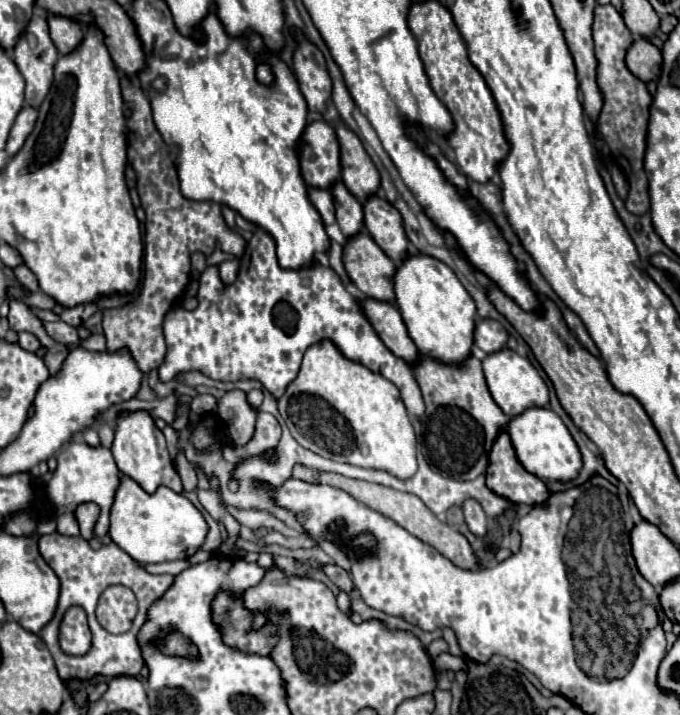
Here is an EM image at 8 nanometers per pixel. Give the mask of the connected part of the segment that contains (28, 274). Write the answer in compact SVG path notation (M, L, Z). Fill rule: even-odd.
M18 266L18 268L14 268L14 274L16 274L16 278L20 280L20 284L24 284L30 292L38 292L38 290L40 290L38 280L36 280L34 272L32 272L28 266Z

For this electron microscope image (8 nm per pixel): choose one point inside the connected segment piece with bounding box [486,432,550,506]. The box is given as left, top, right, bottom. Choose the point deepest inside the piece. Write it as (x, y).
(505, 476)

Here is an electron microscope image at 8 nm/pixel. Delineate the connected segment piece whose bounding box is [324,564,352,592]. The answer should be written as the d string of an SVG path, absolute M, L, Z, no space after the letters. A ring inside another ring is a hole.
M324 566L324 574L340 588L340 590L344 590L344 592L350 592L352 590L352 580L350 580L350 576L348 576L348 572L344 570L344 568L340 568L340 566Z

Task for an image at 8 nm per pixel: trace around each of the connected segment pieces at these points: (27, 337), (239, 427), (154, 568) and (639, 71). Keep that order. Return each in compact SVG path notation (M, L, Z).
M20 332L18 334L18 344L24 348L24 350L30 350L30 352L36 352L40 348L40 342L38 338L32 334L32 332Z
M230 390L222 398L218 398L216 412L224 420L236 446L244 446L252 438L256 412L246 402L246 394L242 390Z
M174 560L174 562L162 562L162 564L144 564L144 568L148 572L154 572L154 574L180 574L182 570L190 568L192 562L190 560Z
M638 38L626 54L628 70L642 82L658 80L660 68L662 68L660 64L662 64L660 50L650 40L644 40L644 38Z

